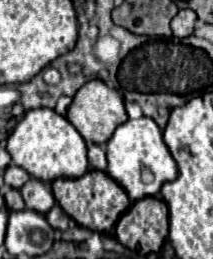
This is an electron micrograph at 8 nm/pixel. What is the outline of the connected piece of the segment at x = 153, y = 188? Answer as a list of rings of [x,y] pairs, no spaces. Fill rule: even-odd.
[[[147,116],[137,118],[137,120],[127,120],[125,124],[117,126],[111,140],[107,142],[107,160],[109,160],[107,174],[125,188],[131,202],[137,202],[137,200],[149,198],[149,196],[159,196],[161,186],[165,182],[175,180],[179,174],[177,164],[175,164],[169,148],[163,142],[163,134],[161,134],[159,126]],[[143,168],[147,168],[153,174],[153,182],[145,184],[141,180]]]

